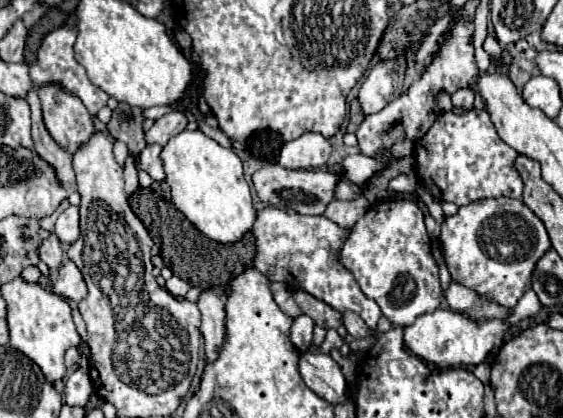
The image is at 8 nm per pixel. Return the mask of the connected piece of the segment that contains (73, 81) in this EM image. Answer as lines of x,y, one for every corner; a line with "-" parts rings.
60,27
56,31
48,33
38,49
38,61
30,67
30,79
38,85
46,85
52,81
60,83
66,91
70,91
72,95
78,95
82,99
82,103
86,105
90,115
96,115
106,105
108,93
102,91
100,87
94,87
86,75
86,69
74,59
74,49
72,49
74,41
76,41
76,29
72,29
72,27

